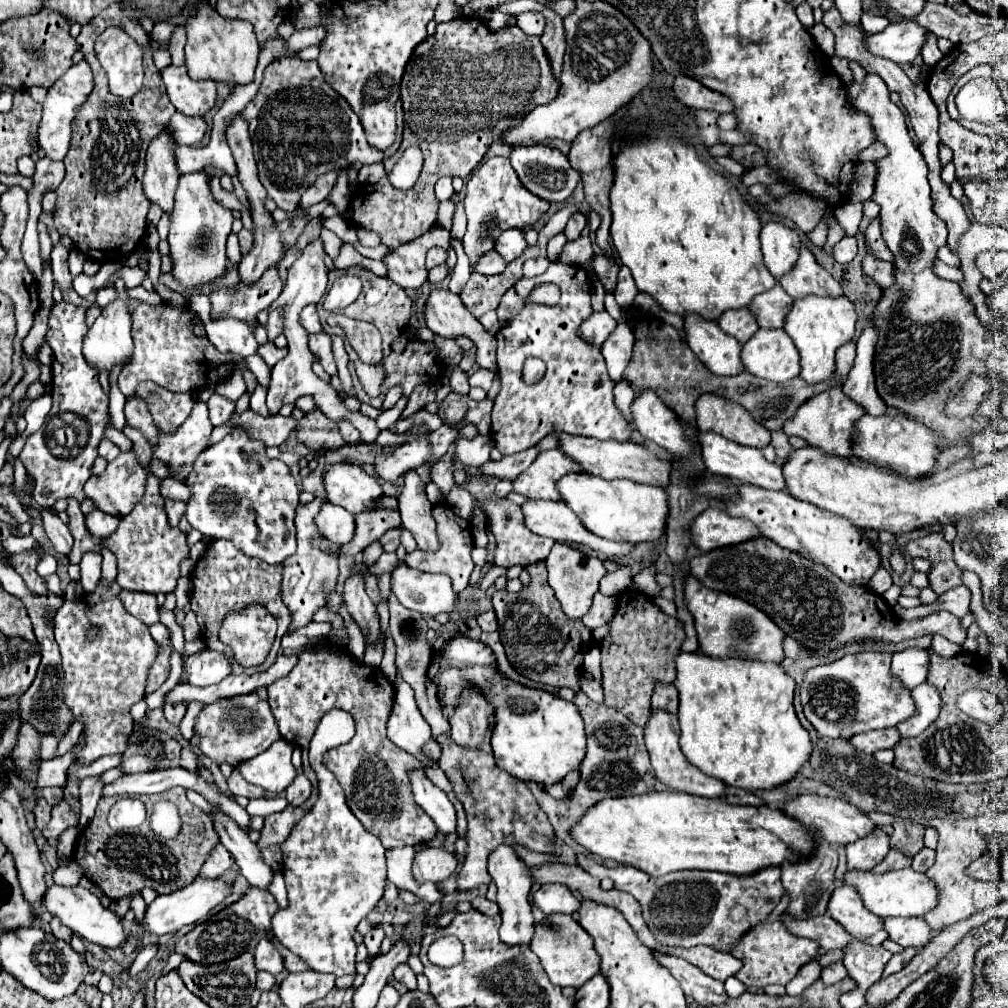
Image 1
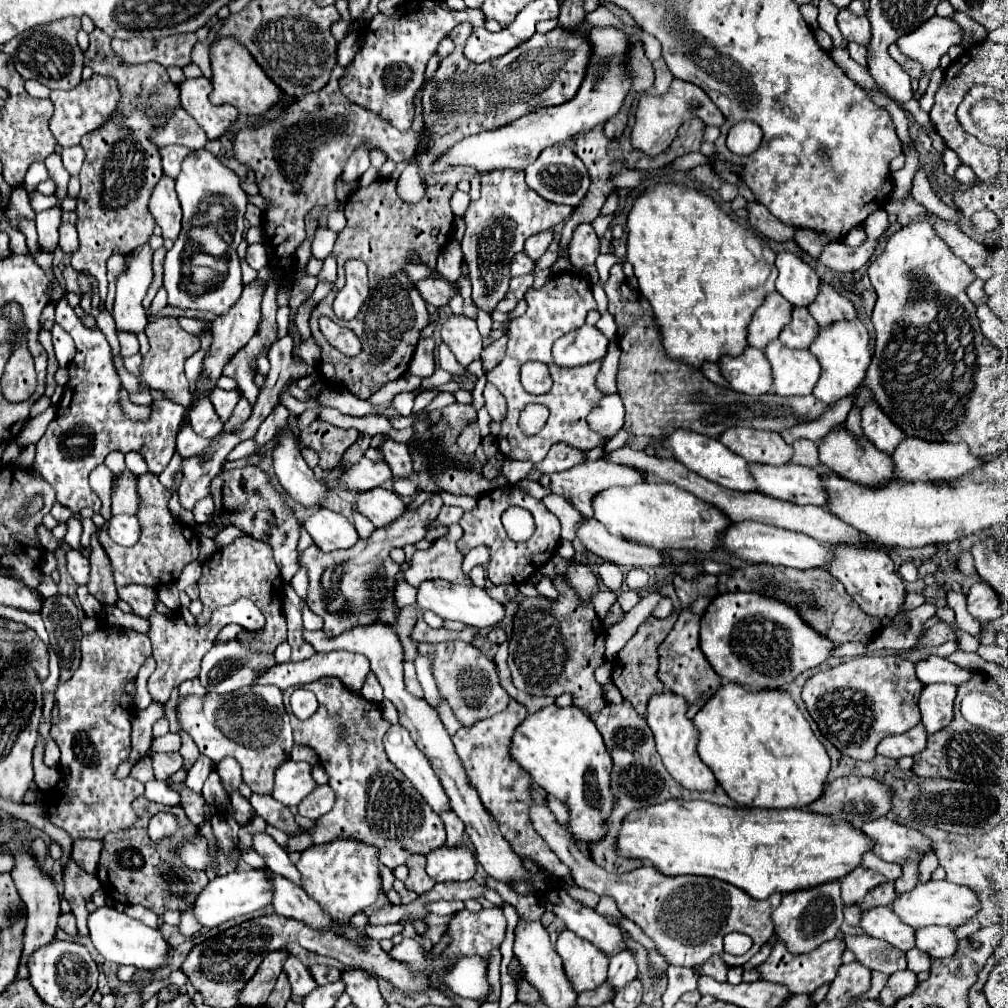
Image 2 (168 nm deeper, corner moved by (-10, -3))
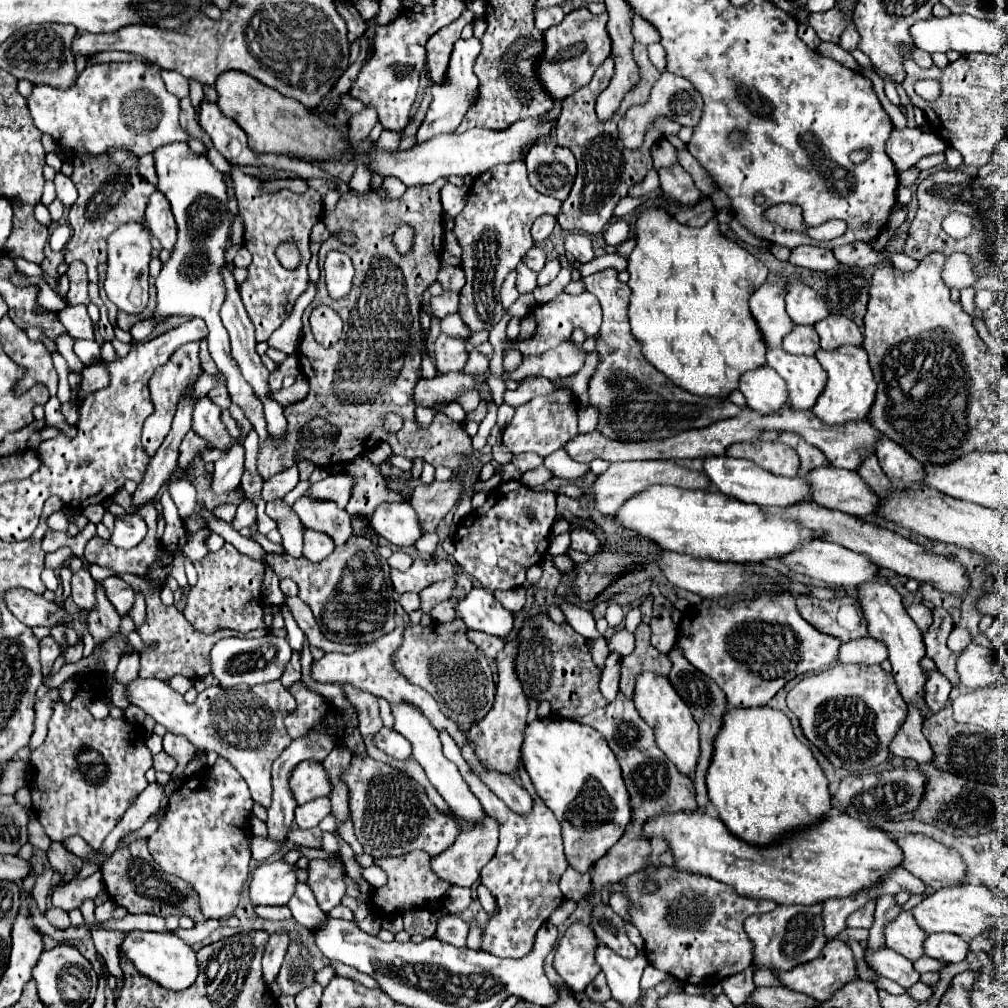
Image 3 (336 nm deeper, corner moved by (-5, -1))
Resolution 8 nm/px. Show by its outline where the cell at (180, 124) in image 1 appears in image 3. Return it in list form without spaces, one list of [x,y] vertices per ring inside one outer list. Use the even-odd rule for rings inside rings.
[[[140,61],[88,65],[70,89],[36,85],[28,97],[28,109],[36,127],[58,145],[70,147],[74,155],[84,151],[100,155],[112,149],[130,149],[142,157],[168,143],[190,141],[188,131],[178,121],[180,101],[166,91],[160,79],[160,67],[146,67]]]

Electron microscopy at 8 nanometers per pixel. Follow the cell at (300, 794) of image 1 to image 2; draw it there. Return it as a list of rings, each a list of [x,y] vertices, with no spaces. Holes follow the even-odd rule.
[[[319,785],[315,789],[315,793],[311,793],[309,797],[303,799],[303,803],[297,807],[299,815],[309,817],[309,819],[319,819],[325,813],[329,813],[333,809],[335,803],[335,793],[329,785]]]

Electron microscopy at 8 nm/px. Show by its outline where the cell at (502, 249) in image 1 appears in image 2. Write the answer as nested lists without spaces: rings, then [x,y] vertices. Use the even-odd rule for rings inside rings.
[[[545,229],[545,231],[541,231],[541,233],[535,233],[535,235],[531,235],[527,241],[525,241],[525,253],[531,257],[531,259],[539,259],[545,251],[547,251],[547,247],[551,245],[551,241],[553,241],[553,229]]]

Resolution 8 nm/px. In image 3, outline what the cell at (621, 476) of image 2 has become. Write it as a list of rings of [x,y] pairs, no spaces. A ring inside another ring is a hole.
[[[616,461],[612,463],[604,473],[596,475],[594,479],[594,507],[596,511],[600,511],[602,515],[614,515],[616,509],[634,493],[650,487],[650,485],[676,485],[676,487],[688,487],[688,489],[704,489],[710,485],[710,479],[706,479],[706,475],[696,473],[696,471],[688,471],[672,461]]]

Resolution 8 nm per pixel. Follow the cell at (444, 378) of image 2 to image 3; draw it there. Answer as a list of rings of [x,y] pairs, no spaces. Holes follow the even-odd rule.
[[[478,351],[470,353],[470,359],[468,359],[466,367],[462,369],[462,373],[466,373],[466,375],[484,375],[486,371],[488,371],[488,359]]]

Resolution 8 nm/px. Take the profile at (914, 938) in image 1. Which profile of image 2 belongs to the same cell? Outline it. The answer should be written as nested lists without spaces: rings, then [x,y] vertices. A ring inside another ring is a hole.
[[[923,927],[915,931],[917,949],[925,951],[931,959],[945,959],[957,951],[959,939],[949,927]]]

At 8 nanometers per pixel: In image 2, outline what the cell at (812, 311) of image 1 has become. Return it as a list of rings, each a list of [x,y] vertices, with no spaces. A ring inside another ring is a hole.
[[[839,321],[833,325],[827,325],[819,331],[817,339],[809,347],[809,351],[819,359],[821,363],[821,379],[813,389],[813,395],[823,401],[825,405],[835,405],[837,401],[851,395],[855,389],[861,387],[867,367],[871,365],[871,349],[869,349],[869,335],[865,325],[855,321]]]

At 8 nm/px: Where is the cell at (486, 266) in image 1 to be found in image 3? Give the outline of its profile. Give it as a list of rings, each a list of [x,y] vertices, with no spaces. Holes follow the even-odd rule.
[[[534,245],[534,247],[522,257],[522,263],[528,265],[532,271],[538,273],[538,271],[544,267],[544,263],[546,263],[546,255],[544,255],[544,251],[542,251],[538,245]]]

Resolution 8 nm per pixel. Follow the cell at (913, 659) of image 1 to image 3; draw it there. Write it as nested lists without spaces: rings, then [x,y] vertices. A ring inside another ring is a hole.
[[[970,643],[966,653],[962,653],[956,661],[956,673],[960,683],[970,689],[988,687],[1002,679],[1002,661],[990,649]]]

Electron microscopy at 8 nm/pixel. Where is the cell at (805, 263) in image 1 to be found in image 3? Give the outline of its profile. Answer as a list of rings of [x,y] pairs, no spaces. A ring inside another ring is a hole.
[[[830,313],[822,321],[818,321],[814,327],[816,327],[816,333],[820,335],[822,349],[834,349],[834,347],[840,347],[842,343],[862,345],[860,329],[856,327],[856,323],[852,319],[848,319],[844,315]]]

